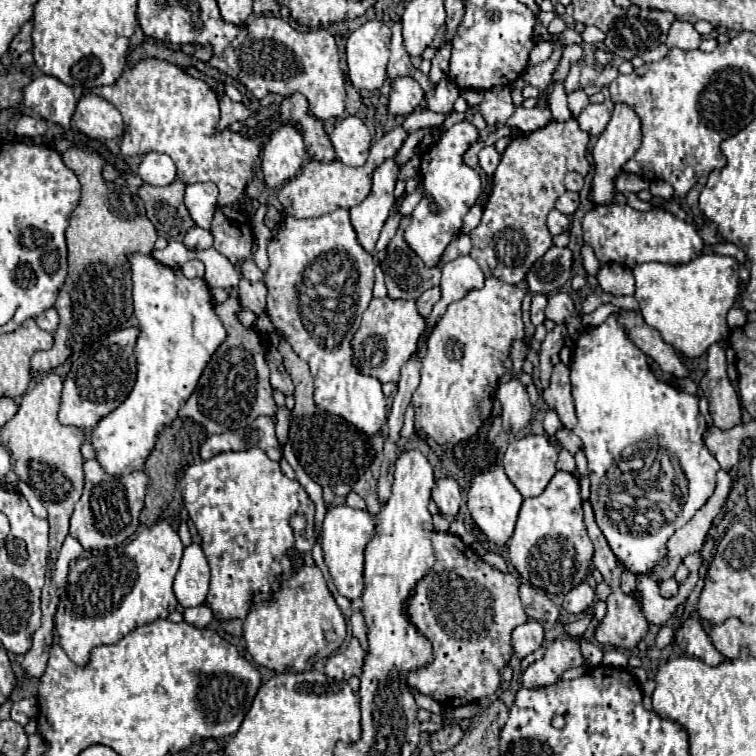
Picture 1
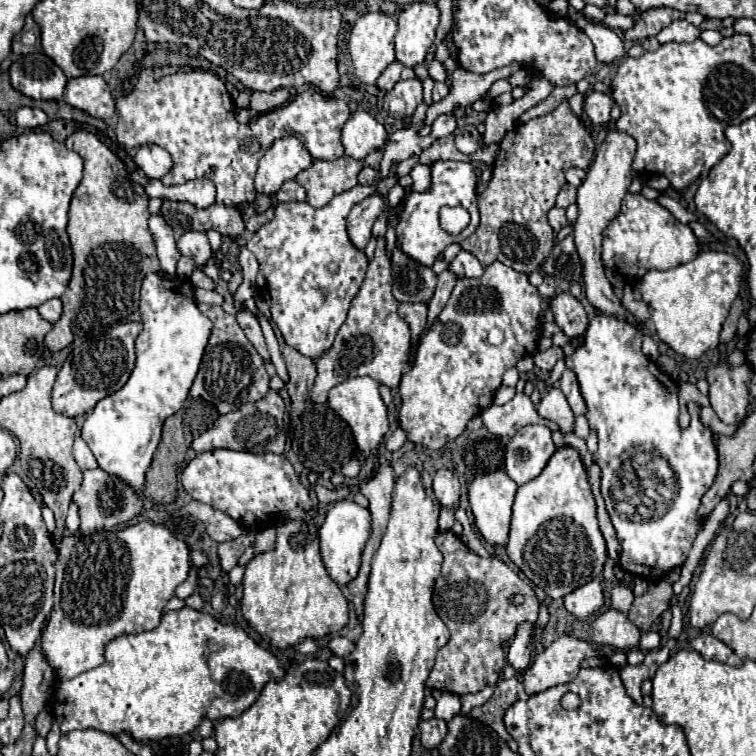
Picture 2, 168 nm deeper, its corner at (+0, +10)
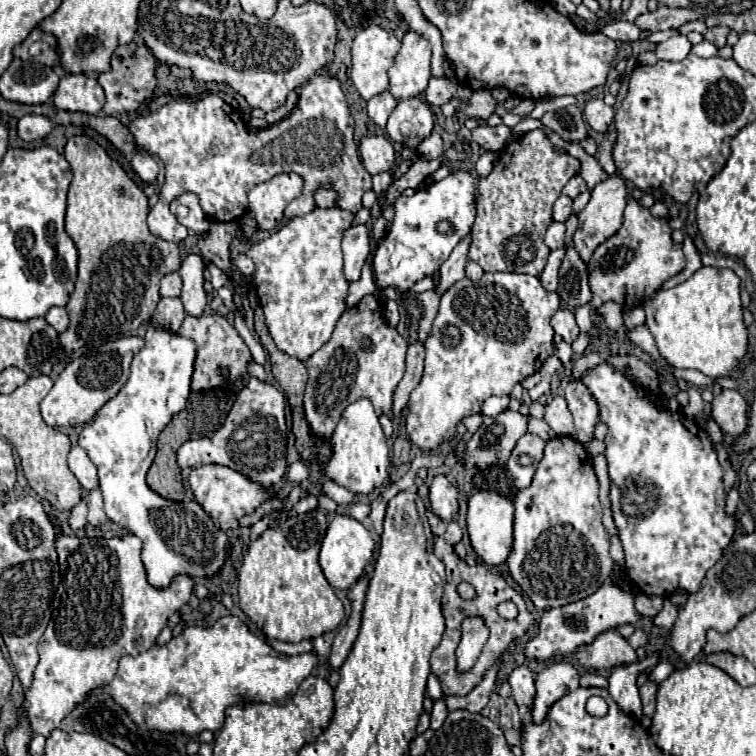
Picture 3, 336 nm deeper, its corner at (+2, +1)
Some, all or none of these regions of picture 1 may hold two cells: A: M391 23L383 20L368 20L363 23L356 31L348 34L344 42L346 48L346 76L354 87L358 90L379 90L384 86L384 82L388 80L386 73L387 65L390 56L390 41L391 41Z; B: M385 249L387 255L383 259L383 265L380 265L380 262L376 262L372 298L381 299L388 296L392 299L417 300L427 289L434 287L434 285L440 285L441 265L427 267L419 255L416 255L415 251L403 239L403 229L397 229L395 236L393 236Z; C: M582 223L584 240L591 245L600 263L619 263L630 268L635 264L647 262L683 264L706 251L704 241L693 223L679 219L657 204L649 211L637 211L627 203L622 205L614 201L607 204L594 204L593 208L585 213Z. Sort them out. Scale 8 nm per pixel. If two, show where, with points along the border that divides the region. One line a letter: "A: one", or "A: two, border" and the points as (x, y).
A: one
B: two, border (380, 265), (381, 271), (384, 274), (383, 283), (388, 295)
C: one

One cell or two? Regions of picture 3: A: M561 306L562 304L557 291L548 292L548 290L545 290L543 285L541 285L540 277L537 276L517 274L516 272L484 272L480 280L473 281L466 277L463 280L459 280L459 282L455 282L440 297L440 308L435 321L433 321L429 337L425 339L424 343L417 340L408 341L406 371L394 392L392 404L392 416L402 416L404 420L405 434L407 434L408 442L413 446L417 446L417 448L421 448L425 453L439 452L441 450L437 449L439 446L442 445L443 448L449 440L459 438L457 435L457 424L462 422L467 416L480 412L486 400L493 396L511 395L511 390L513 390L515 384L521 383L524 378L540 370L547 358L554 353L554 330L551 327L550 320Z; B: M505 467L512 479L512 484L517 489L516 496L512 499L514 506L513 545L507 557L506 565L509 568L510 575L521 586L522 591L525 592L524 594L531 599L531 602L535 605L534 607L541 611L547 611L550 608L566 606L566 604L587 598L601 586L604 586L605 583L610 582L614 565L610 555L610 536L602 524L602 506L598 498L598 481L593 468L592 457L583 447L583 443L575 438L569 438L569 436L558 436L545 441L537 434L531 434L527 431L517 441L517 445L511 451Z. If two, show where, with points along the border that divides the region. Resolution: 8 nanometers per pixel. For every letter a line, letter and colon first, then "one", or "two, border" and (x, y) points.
A: two, border (424, 343), (422, 374), (408, 395), (406, 406), (402, 410), (401, 415)
B: two, border (546, 441), (530, 484), (517, 490)

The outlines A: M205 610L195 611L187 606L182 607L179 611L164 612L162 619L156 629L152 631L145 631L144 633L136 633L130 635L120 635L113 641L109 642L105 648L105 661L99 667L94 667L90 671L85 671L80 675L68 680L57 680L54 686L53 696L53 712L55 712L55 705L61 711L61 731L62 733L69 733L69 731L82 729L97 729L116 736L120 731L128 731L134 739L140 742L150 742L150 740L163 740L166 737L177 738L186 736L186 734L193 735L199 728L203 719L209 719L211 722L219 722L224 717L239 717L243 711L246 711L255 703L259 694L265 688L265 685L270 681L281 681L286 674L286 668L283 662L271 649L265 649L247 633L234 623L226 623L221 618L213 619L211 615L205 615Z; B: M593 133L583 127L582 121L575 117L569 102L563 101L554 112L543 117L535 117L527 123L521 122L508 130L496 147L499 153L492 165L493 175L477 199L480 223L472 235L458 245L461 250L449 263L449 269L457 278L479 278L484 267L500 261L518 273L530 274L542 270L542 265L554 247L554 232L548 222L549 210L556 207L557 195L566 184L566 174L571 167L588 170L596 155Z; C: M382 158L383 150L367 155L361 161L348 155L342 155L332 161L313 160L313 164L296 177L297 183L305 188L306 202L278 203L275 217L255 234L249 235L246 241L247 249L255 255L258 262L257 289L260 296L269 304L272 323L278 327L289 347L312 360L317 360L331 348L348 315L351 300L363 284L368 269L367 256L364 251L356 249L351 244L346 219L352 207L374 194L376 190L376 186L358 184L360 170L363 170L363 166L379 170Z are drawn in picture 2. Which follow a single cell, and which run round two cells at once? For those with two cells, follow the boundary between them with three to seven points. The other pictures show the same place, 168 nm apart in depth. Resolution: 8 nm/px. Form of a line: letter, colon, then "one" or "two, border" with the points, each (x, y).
A: one
B: two, border (461, 249), (463, 248), (470, 252), (484, 266)
C: two, border (358, 184), (336, 194), (322, 206), (316, 207), (306, 202)

